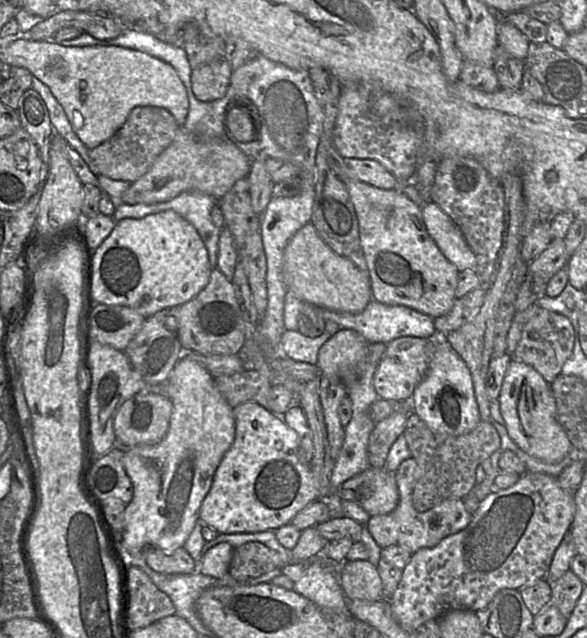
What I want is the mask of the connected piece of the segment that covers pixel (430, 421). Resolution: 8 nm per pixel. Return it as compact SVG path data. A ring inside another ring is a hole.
M436 333L430 339L432 355L426 374L410 398L413 411L433 432L451 436L466 434L481 420L471 372L445 336Z

